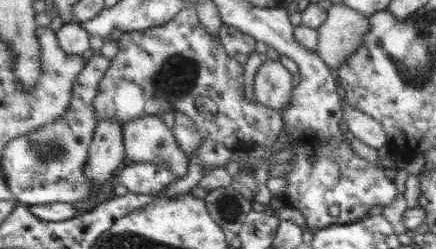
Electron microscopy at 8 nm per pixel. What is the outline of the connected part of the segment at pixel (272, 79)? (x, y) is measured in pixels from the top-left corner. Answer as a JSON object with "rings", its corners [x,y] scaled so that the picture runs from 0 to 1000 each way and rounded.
{"rings":[[[603,241],[583,309],[587,406],[647,446],[670,414],[672,293],[647,245]]]}

